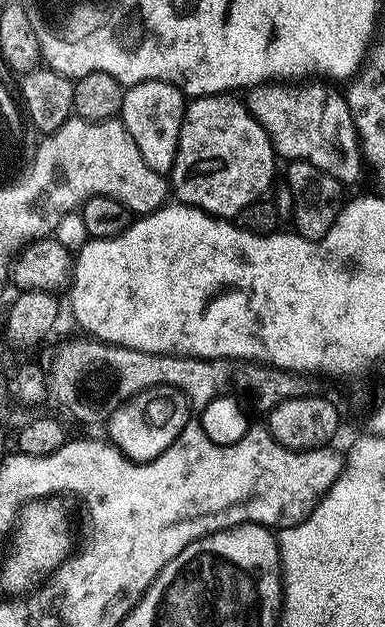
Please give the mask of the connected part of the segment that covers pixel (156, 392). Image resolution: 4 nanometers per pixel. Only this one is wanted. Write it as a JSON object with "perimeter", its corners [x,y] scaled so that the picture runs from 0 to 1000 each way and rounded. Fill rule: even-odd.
{"perimeter":[[[429,614],[382,617],[374,624],[356,624],[340,635],[319,638],[281,663],[275,679],[281,679],[283,695],[278,694],[278,699],[291,711],[309,716],[330,732],[343,732],[351,738],[387,738],[455,703],[462,691],[473,691],[473,684],[494,673],[488,656],[494,657],[488,635],[468,625],[465,619]]]}

